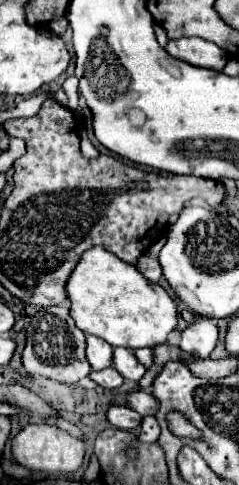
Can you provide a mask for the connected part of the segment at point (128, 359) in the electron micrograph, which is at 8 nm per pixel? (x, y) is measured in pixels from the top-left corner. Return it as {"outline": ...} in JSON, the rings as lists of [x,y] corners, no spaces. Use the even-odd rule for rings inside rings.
{"outline":[[[114,348],[114,368],[126,380],[134,380],[134,382],[138,382],[146,372],[146,368],[136,360],[136,356],[126,348]]]}

